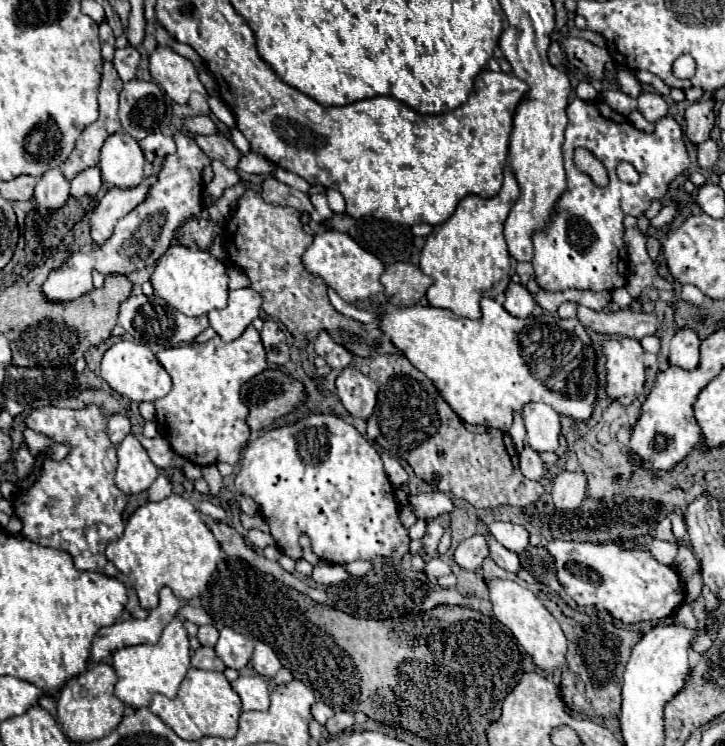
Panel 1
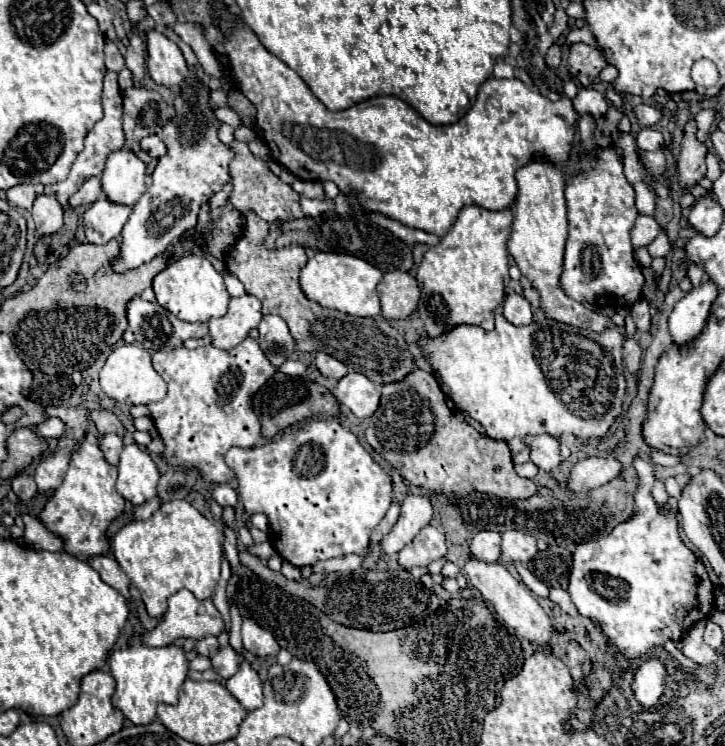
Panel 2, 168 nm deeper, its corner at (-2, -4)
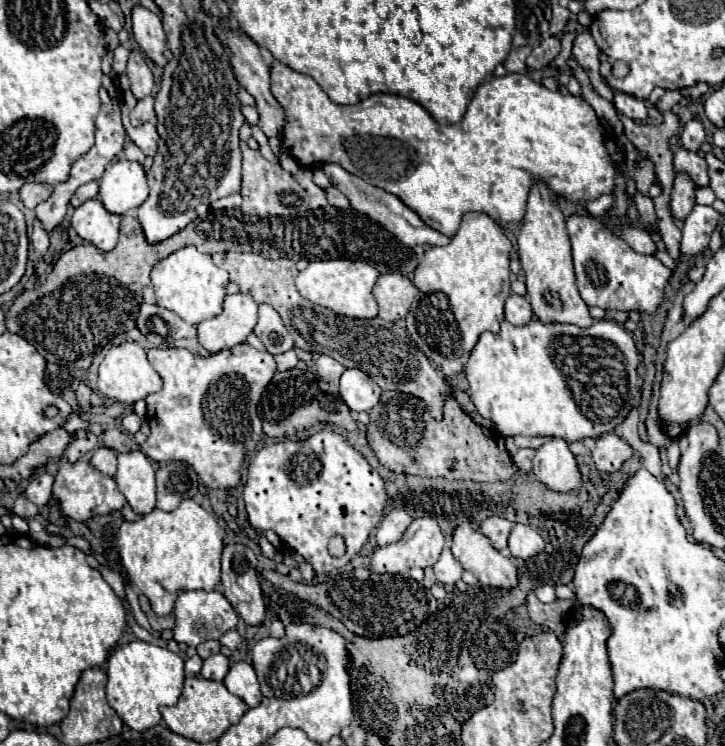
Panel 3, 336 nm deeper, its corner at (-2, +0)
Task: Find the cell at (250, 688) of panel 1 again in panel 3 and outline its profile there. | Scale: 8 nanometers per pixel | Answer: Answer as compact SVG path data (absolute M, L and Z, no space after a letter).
M240 660L234 662L224 678L224 686L228 688L228 692L232 692L234 696L242 698L250 708L260 704L262 692L260 692L260 684L256 678L256 672L252 668L252 664Z

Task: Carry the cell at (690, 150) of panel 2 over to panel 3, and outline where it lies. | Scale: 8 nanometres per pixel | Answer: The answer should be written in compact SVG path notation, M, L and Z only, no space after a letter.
M676 172L672 194L670 194L672 196L670 208L676 218L686 218L690 214L692 206L696 204L694 190L696 190L696 184L694 184L692 176L688 172Z

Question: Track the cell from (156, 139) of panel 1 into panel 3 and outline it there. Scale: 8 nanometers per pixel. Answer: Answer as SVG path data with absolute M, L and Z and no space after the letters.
M126 124L128 136L130 140L146 154L146 156L156 156L158 152L158 132L154 124L142 124L138 128L130 128L130 124Z

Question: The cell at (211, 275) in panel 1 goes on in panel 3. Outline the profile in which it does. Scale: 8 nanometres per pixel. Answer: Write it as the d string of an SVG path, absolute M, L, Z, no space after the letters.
M186 246L152 268L152 286L158 306L168 308L188 324L200 324L202 320L214 318L222 312L228 276L226 270L218 268L210 254L198 252L194 246Z

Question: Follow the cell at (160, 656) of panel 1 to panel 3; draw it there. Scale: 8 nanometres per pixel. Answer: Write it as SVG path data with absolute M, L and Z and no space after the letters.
M142 640L118 646L108 658L106 672L106 700L132 730L148 730L156 726L162 720L158 708L174 706L182 694L184 660L164 646L154 646Z

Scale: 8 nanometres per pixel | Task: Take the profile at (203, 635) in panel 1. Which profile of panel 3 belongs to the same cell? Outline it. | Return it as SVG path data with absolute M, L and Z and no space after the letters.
M206 640L206 642L202 642L196 650L198 650L200 658L206 660L210 654L216 654L216 652L220 650L220 642L218 642L218 640Z

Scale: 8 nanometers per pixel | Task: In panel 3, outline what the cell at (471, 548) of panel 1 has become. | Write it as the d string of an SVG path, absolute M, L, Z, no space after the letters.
M492 516L492 518L488 518L480 524L480 532L490 540L490 544L498 552L504 552L508 548L506 542L508 542L510 530L512 530L512 522L504 520L504 518L498 518L498 516Z

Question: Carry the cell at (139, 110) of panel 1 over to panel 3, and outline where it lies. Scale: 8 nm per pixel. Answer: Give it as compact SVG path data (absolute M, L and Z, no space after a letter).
M146 96L142 100L138 100L138 104L130 110L130 124L132 126L142 126L146 122L154 122L156 120L156 112L154 112L154 98Z

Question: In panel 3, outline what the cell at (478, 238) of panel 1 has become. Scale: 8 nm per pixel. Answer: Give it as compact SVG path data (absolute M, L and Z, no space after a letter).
M466 212L450 244L428 248L414 272L418 296L406 316L408 334L446 378L460 374L466 356L486 330L498 332L510 290L512 244L502 226L482 212Z

